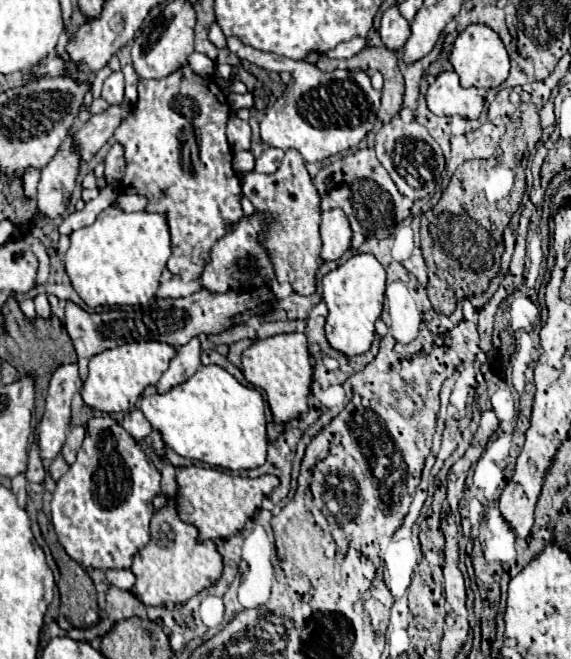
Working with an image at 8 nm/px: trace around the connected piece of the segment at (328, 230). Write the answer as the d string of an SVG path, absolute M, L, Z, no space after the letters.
M342 210L322 212L322 260L338 260L350 248L350 222Z

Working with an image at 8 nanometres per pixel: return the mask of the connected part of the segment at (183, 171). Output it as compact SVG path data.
M184 66L160 80L140 80L138 102L114 132L114 140L120 142L126 150L122 190L146 196L146 212L166 214L166 224L172 236L172 256L168 260L168 270L178 274L184 282L198 280L202 276L214 242L226 236L244 216L242 180L232 168L232 148L226 140L228 118L230 106L216 80L202 78Z

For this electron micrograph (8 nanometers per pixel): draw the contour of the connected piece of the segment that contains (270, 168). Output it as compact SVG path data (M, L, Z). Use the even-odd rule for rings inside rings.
M266 148L262 152L262 156L256 160L256 172L262 172L262 174L272 174L278 170L280 162L284 158L284 150L276 150L276 148Z

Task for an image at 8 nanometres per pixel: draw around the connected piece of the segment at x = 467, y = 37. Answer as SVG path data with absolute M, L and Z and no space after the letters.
M470 24L464 32L458 34L452 46L450 62L454 66L454 72L460 76L460 84L464 88L470 88L470 86L484 88L484 90L498 88L500 84L506 82L508 72L510 72L510 58L508 58L504 42L492 28L484 24Z

